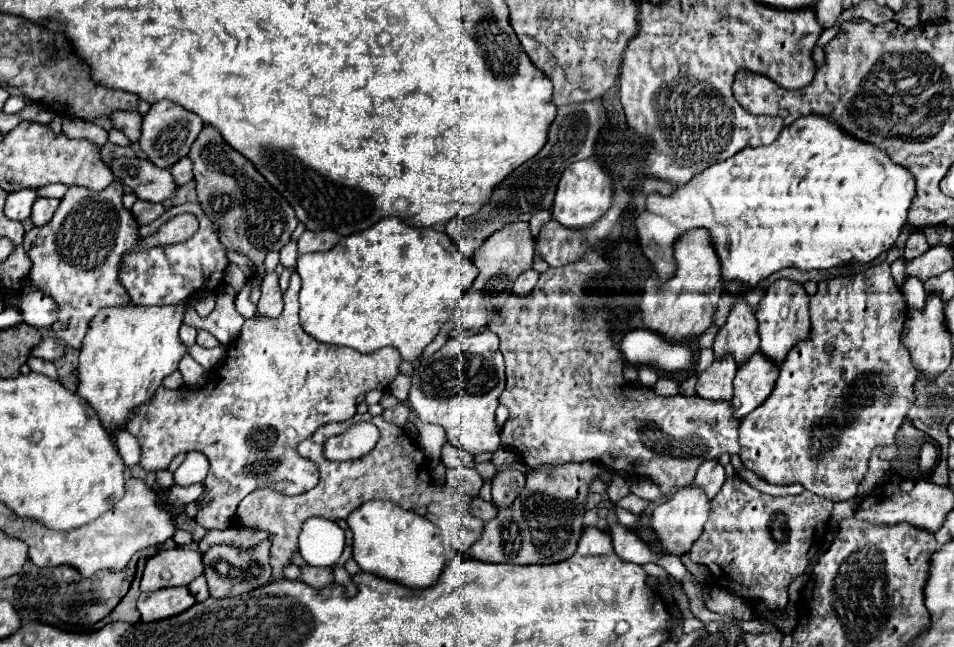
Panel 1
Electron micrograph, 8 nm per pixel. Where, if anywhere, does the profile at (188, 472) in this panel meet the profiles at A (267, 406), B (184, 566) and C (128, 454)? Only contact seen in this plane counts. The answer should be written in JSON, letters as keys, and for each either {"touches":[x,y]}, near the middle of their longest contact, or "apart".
{"A":{"touches":[206,457]},"B":"apart","C":"apart"}

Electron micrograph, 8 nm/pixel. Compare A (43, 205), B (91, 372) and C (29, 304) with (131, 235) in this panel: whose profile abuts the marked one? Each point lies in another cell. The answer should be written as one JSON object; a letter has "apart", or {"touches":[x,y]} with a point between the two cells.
{"A":{"touches":[52,216]},"B":{"touches":[95,315]},"C":{"touches":[56,303]}}

